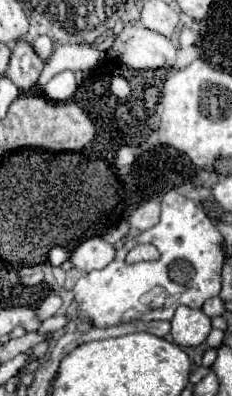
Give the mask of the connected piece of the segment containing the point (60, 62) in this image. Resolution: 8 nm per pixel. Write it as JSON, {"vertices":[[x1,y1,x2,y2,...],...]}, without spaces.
{"vertices":[[67,44,67,46,61,46,53,52,51,56,51,62,45,66,45,70,41,72,39,80,37,80,37,90,43,90,45,84,59,72,63,70,85,70,85,72,91,72,95,68,99,68,105,60,105,54,99,52,97,48,89,46,89,44]]}

